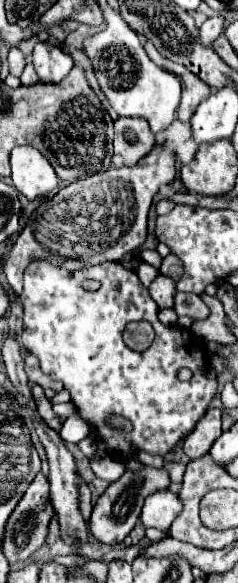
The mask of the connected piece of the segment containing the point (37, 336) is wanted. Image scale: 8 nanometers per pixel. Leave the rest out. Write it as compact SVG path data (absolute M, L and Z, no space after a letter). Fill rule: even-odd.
M35 261L25 271L25 285L19 297L25 309L21 345L39 359L41 371L45 375L49 375L55 381L61 381L63 387L71 393L71 403L75 405L77 413L87 421L89 427L95 429L97 439L105 443L109 455L121 457L121 461L127 461L127 457L133 457L139 451L163 457L181 439L185 439L195 429L199 419L207 413L207 407L217 393L217 379L209 379L203 373L207 365L205 343L199 337L191 335L189 329L177 325L163 325L159 321L159 305L151 299L147 287L141 285L133 269L123 267L119 261L107 261L89 269L67 271L45 261ZM87 279L101 281L101 287L97 291L83 289L83 281ZM131 321L147 321L155 329L155 343L143 353L137 353L123 343L123 331ZM181 367L193 371L191 381L181 383L177 379L177 371ZM109 415L127 417L133 423L133 431L119 433L109 429Z

